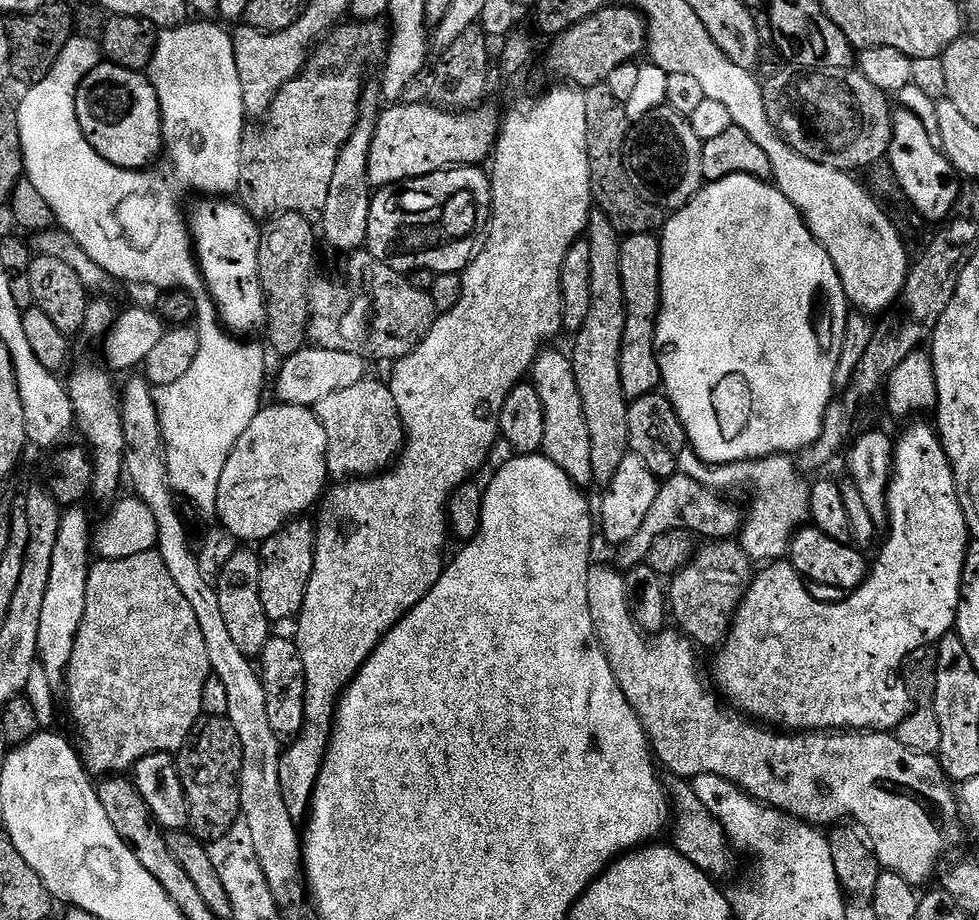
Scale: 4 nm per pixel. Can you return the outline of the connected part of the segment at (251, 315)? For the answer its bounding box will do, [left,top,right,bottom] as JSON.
[190,198,268,338]

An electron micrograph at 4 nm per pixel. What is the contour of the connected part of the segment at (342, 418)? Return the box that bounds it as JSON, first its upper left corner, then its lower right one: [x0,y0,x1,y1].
[314,383,406,481]

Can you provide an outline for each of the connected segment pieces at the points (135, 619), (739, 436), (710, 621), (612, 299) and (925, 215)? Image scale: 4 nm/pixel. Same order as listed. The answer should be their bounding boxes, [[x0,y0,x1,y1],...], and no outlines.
[[66,551,213,778],[656,175,850,466],[666,542,754,649],[570,210,630,486],[886,111,962,221]]

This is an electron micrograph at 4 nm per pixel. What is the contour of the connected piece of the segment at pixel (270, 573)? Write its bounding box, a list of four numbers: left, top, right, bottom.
[258,518,316,621]

